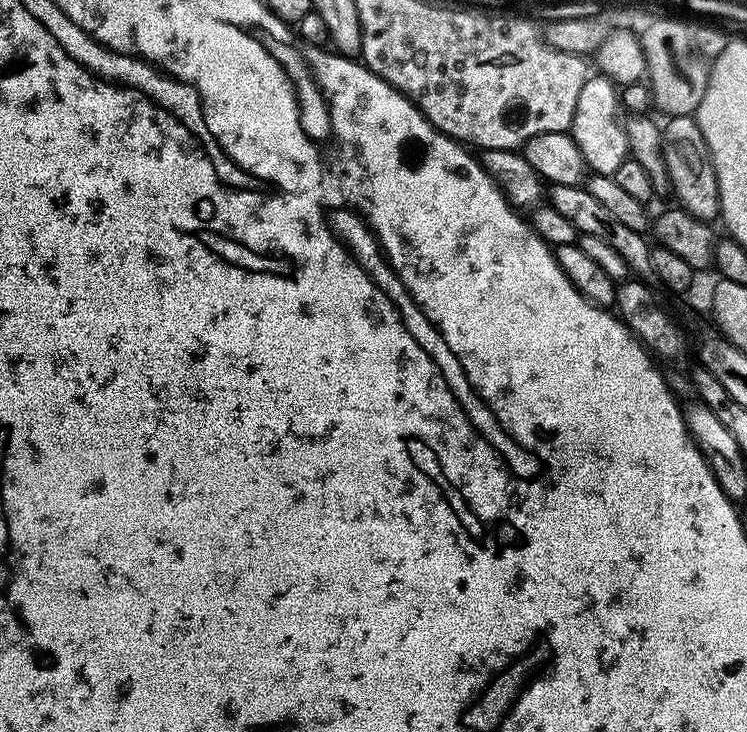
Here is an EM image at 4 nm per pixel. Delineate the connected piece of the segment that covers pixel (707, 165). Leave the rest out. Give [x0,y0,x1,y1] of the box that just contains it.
[659,116,720,222]

